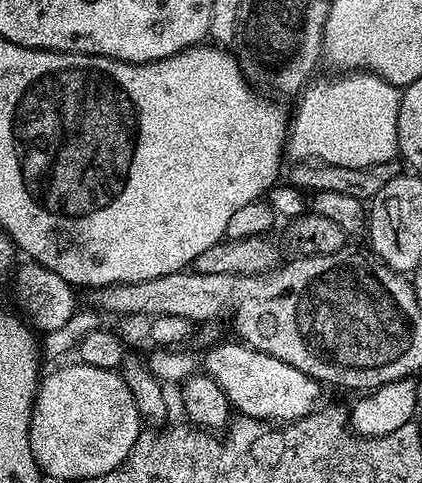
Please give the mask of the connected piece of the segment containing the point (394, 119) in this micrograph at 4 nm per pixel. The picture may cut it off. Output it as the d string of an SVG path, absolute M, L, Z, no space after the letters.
M359 70L336 74L333 80L318 80L299 97L296 116L294 112L290 120L287 155L296 162L311 160L334 166L378 166L397 159L401 89L381 76Z

